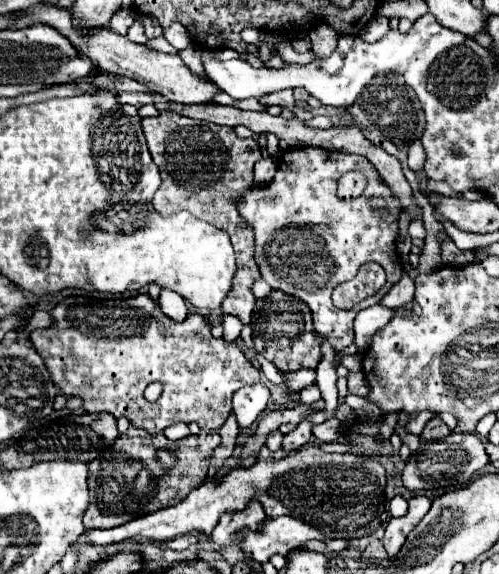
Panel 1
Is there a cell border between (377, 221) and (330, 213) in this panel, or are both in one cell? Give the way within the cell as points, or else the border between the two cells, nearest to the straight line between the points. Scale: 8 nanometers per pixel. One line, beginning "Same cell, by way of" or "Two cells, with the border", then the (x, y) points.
Same cell, by way of (336, 211)

